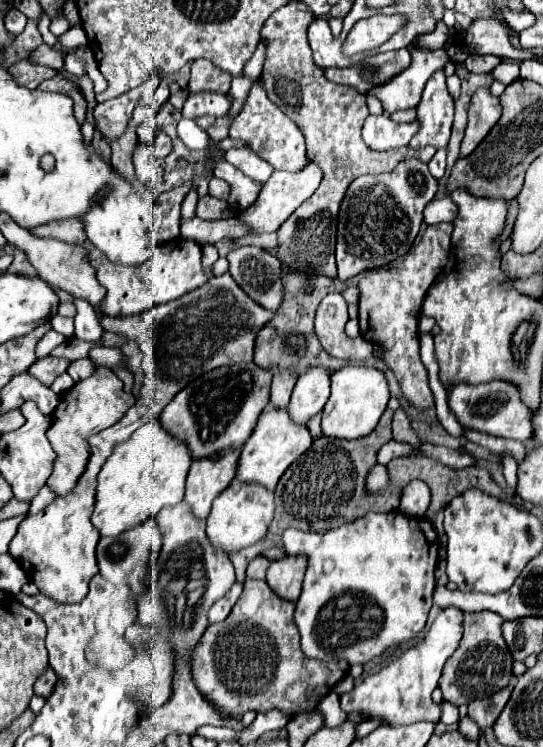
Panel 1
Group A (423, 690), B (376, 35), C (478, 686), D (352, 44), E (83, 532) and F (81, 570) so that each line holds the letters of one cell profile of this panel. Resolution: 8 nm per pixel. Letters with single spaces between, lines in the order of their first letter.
A
B D
C
E F

